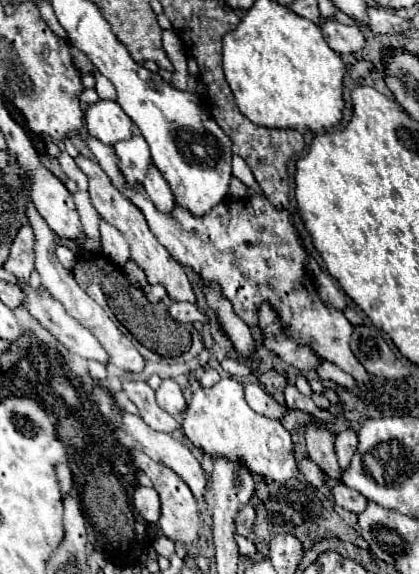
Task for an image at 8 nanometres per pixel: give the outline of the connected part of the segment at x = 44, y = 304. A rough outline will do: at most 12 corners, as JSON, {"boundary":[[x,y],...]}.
{"boundary":[[31,286],[25,306],[69,352],[107,364],[107,352],[87,328]]}

